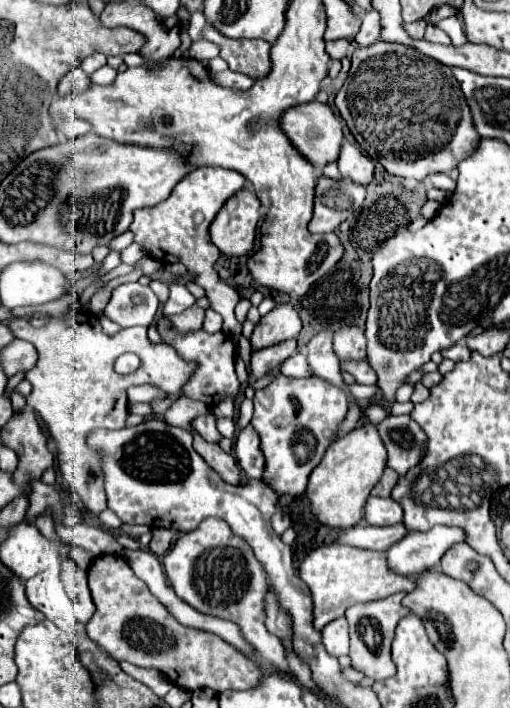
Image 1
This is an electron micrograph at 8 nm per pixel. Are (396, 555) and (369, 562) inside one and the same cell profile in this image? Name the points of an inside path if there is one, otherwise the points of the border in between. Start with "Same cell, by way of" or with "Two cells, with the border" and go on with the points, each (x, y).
Two cells, with the border (386, 552), (387, 568), (392, 573), (412, 577)

